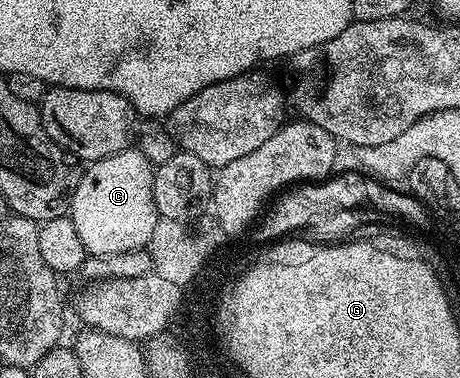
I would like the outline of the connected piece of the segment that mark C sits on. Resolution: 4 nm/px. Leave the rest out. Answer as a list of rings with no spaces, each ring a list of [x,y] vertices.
[[[137,148],[90,162],[77,179],[71,199],[71,217],[83,240],[86,251],[93,256],[122,254],[144,250],[158,220],[153,199],[153,172],[155,166]]]

